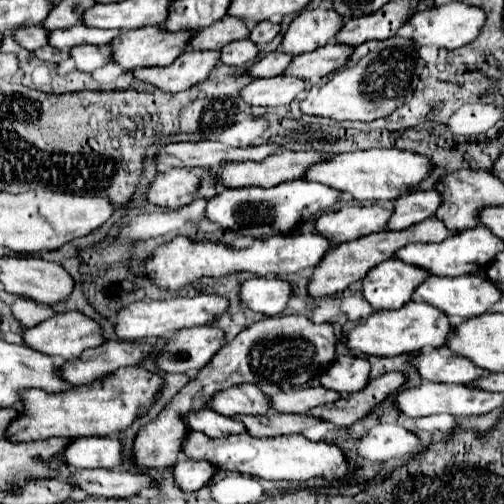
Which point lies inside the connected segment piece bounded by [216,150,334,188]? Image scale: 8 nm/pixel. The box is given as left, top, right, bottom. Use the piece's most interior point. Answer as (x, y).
(287, 166)

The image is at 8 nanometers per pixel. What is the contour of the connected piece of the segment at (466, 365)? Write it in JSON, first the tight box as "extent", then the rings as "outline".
{"extent":[412,346,490,384],"outline":[[[446,346],[432,352],[433,350],[433,348],[423,348],[423,353],[430,354],[420,354],[420,356],[412,358],[412,364],[420,370],[420,376],[424,380],[468,384],[468,382],[474,382],[474,380],[490,374],[488,370],[474,366],[474,362],[470,362],[468,358],[452,354]]]}

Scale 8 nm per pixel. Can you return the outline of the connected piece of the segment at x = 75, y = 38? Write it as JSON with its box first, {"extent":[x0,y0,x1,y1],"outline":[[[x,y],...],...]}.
{"extent":[48,24,122,50],"outline":[[[78,24],[78,26],[48,32],[48,44],[58,50],[66,50],[78,44],[110,44],[110,40],[116,38],[118,34],[122,32],[120,30],[96,30],[96,28],[86,28],[84,24]]]}

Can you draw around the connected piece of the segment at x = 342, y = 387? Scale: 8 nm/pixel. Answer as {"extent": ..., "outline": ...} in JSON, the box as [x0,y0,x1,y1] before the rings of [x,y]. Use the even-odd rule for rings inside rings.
{"extent":[320,356,370,394],"outline":[[[340,356],[320,378],[324,388],[350,394],[366,388],[370,382],[370,362],[360,356]]]}

